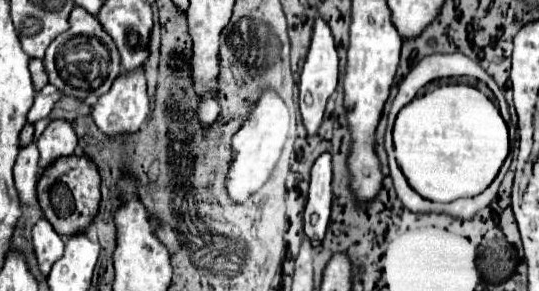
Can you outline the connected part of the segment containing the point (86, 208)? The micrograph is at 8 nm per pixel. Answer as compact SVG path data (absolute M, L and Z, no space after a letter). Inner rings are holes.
M74 155L74 157L64 157L62 161L56 161L54 165L50 165L50 169L46 169L46 173L42 175L42 179L40 179L38 185L50 185L50 187L46 189L48 193L46 193L46 195L38 195L38 199L40 199L40 205L42 205L42 211L44 211L46 219L52 223L52 227L54 227L54 231L56 231L58 235L70 237L70 235L76 235L76 233L84 233L84 231L90 227L92 219L94 219L96 213L98 213L98 203L100 203L100 175L98 175L96 165L94 165L88 157L76 157L76 155ZM54 183L64 183L64 185L70 189L72 197L74 197L76 209L74 209L74 213L70 213L68 217L58 217L56 211L52 209L50 189L52 189Z

